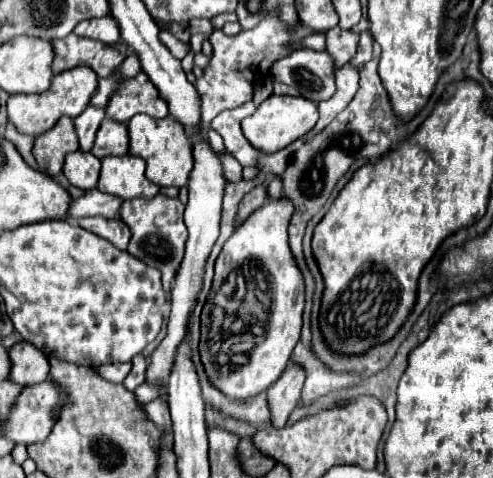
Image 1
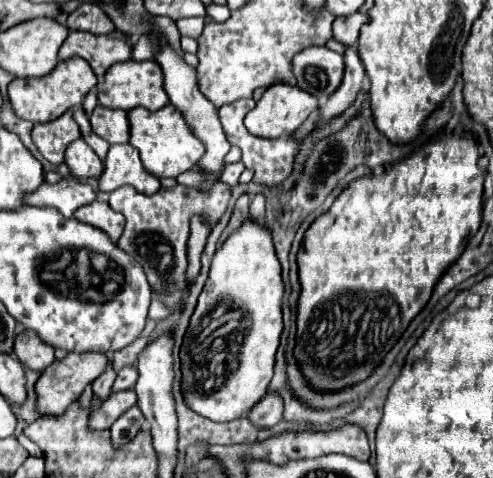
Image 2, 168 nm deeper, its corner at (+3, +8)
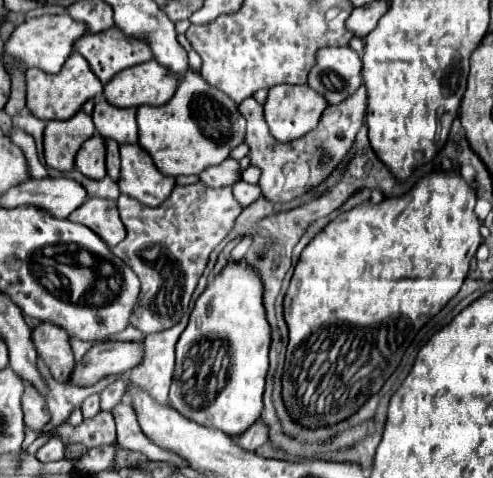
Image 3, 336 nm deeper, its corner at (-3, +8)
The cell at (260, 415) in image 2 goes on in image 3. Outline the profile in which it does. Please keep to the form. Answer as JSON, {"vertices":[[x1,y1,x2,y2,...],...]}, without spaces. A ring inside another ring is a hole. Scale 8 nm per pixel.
{"vertices":[[258,420,256,424,252,424,238,440,238,446,240,448,244,448,244,450,248,450,248,452,254,452,256,448,260,448,262,444,266,444,268,442,268,430,266,430,266,426]]}

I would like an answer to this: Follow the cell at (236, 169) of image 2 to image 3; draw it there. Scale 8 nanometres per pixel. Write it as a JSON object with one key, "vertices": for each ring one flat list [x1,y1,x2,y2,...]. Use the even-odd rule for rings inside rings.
{"vertices":[[238,180,238,182,232,186,232,190,234,190,236,202,238,202,242,208,248,208,250,204,254,204,254,202,262,196,260,186,248,184,248,182,244,182,244,180]]}

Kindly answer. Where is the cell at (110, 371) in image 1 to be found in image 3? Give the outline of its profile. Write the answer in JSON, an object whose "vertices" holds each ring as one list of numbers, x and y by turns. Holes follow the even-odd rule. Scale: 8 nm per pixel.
{"vertices":[[92,394,92,396,88,396,88,398,82,402,82,416,84,416,84,420,86,420,86,418,94,418,98,412,100,412,98,394]]}

